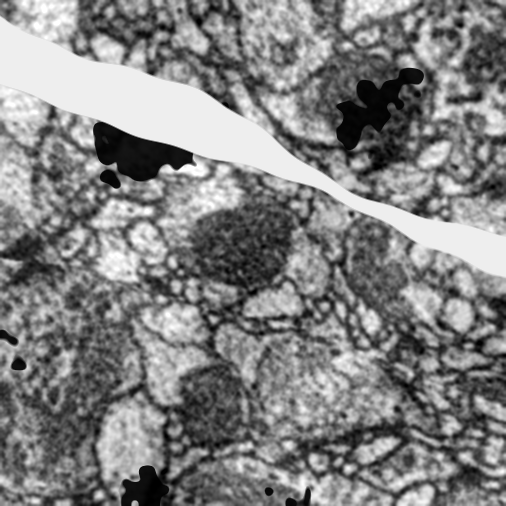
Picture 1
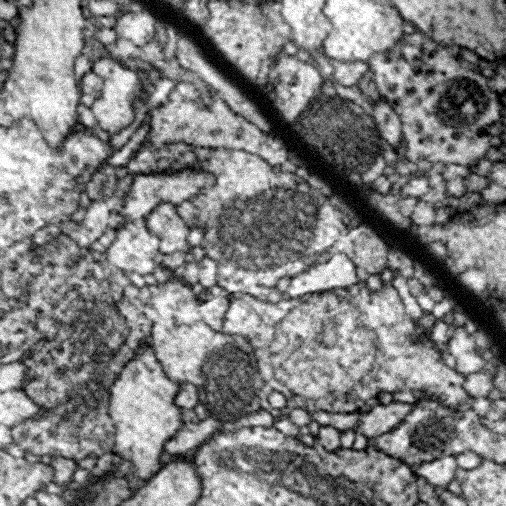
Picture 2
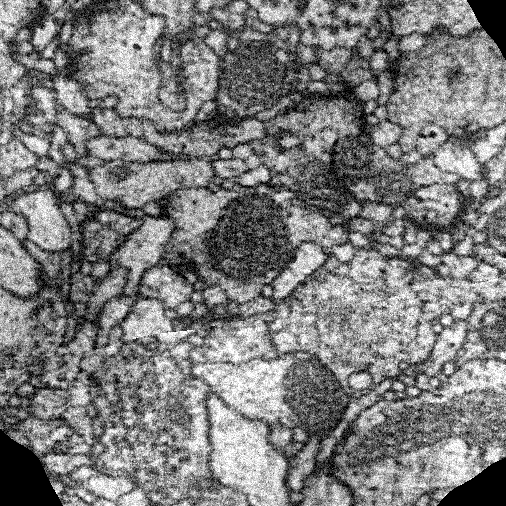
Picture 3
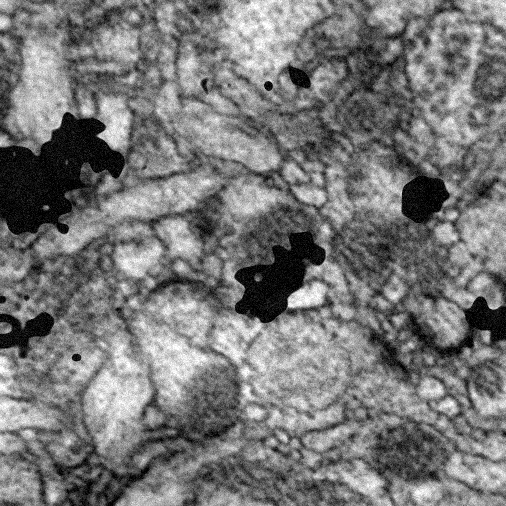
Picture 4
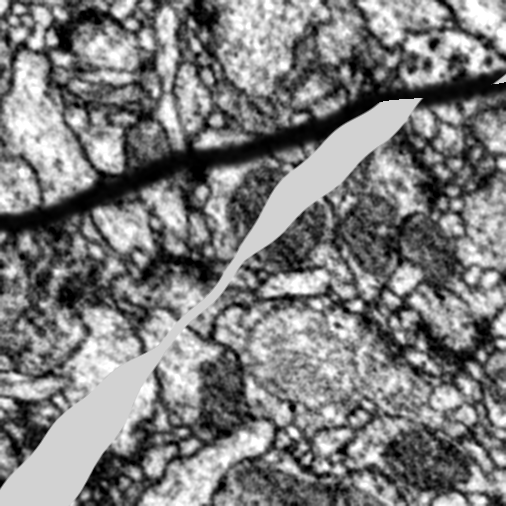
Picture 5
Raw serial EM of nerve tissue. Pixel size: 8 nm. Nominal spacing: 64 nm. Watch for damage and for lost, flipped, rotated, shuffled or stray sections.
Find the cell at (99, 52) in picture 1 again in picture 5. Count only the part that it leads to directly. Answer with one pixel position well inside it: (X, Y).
(104, 145)

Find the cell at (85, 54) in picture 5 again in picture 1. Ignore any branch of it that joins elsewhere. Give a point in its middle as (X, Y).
(135, 6)

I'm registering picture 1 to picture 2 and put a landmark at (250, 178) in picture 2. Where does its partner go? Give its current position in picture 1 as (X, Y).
(225, 202)

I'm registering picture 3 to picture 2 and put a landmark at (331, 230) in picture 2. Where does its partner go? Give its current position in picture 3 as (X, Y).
(292, 210)

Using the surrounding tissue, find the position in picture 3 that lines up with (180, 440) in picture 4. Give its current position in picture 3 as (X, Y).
(313, 446)

